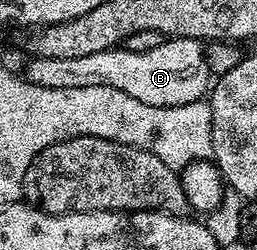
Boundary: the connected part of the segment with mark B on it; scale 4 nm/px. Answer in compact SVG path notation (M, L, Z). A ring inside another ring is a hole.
M171 37L159 42L162 42L159 46L150 46L147 50L115 48L104 52L91 52L88 56L71 56L68 60L31 57L24 71L24 77L27 82L40 88L96 88L97 86L120 88L122 92L128 92L128 96L136 96L136 100L153 106L183 106L203 101L212 86L210 66L206 63L205 52L202 51L203 43L196 38Z

